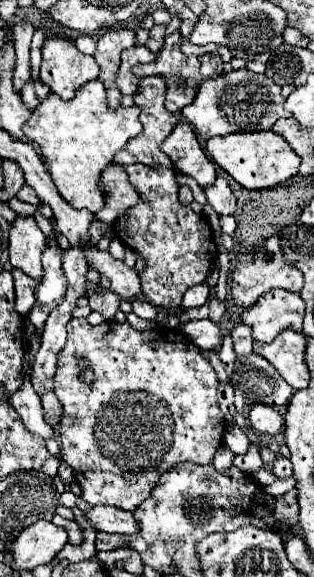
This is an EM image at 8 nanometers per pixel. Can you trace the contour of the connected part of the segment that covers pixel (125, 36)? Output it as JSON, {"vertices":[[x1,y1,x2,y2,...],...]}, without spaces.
{"vertices":[[112,29,106,31,98,39,98,47,94,53,96,63,100,65,100,75,98,79,106,87,106,101,110,109,116,109,120,105,122,93,116,87,116,71,120,67,120,53,128,47,134,45,134,31,130,29]]}

